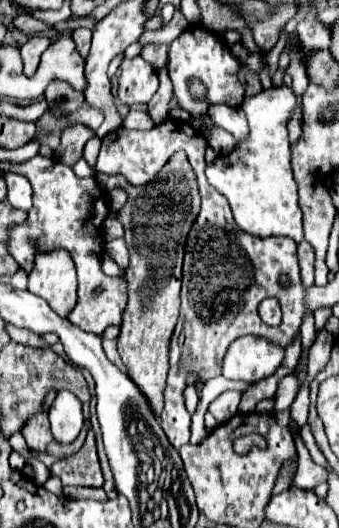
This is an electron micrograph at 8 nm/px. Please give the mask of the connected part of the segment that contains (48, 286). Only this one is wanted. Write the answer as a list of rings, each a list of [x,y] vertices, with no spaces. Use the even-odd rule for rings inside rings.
[[[69,252],[37,254],[35,268],[29,274],[29,290],[45,298],[53,312],[67,318],[77,302],[77,274]]]

